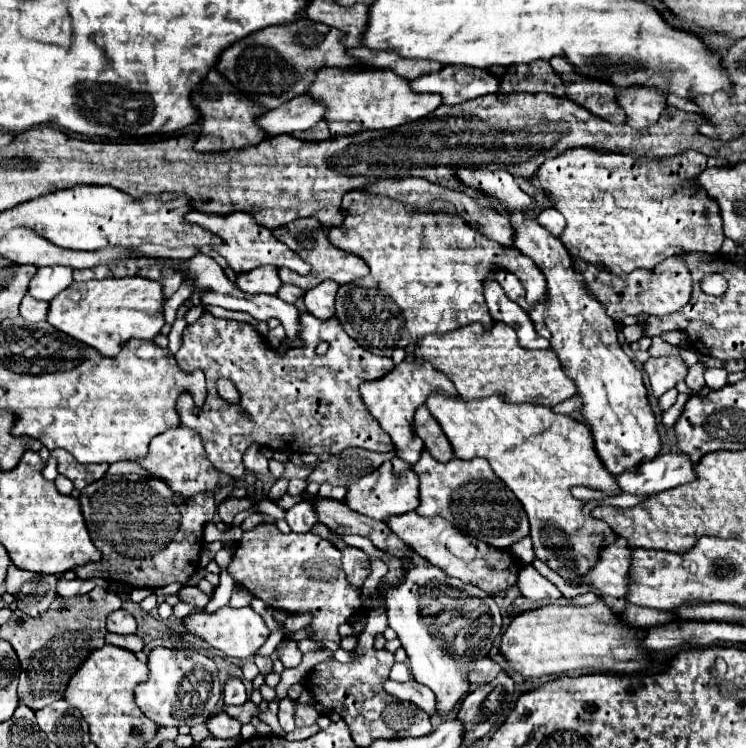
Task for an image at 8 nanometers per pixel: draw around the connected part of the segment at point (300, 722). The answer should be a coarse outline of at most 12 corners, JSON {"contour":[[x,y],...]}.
{"contour":[[296,703],[296,727],[310,727],[318,719],[314,707]]}

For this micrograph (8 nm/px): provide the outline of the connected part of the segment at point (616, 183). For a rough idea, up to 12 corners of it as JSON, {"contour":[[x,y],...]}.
{"contour":[[576,147],[536,181],[572,259],[612,273],[720,253],[684,181],[726,159]]}

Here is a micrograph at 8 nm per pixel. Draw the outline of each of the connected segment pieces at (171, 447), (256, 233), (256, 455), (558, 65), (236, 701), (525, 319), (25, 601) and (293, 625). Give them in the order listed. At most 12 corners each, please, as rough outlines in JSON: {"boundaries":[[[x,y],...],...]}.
{"boundaries":[[[184,425],[150,441],[136,463],[182,499],[234,483]],[[248,213],[184,221],[218,235],[214,245],[234,273],[260,265],[310,271],[294,251]],[[258,445],[244,453],[244,467],[248,473],[266,475],[268,459]],[[564,57],[552,59],[570,101],[620,125],[614,85],[580,77]],[[240,679],[224,685],[224,705],[244,705],[248,699]],[[494,279],[484,281],[492,319],[514,327],[522,347],[548,349],[528,313]],[[10,565],[6,591],[40,617],[56,599],[56,575]],[[312,613],[288,615],[284,627],[298,631],[312,623]]]}

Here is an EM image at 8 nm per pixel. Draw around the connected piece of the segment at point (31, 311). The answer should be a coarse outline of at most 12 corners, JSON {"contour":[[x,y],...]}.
{"contour":[[24,295],[20,315],[32,323],[46,319],[46,301]]}

